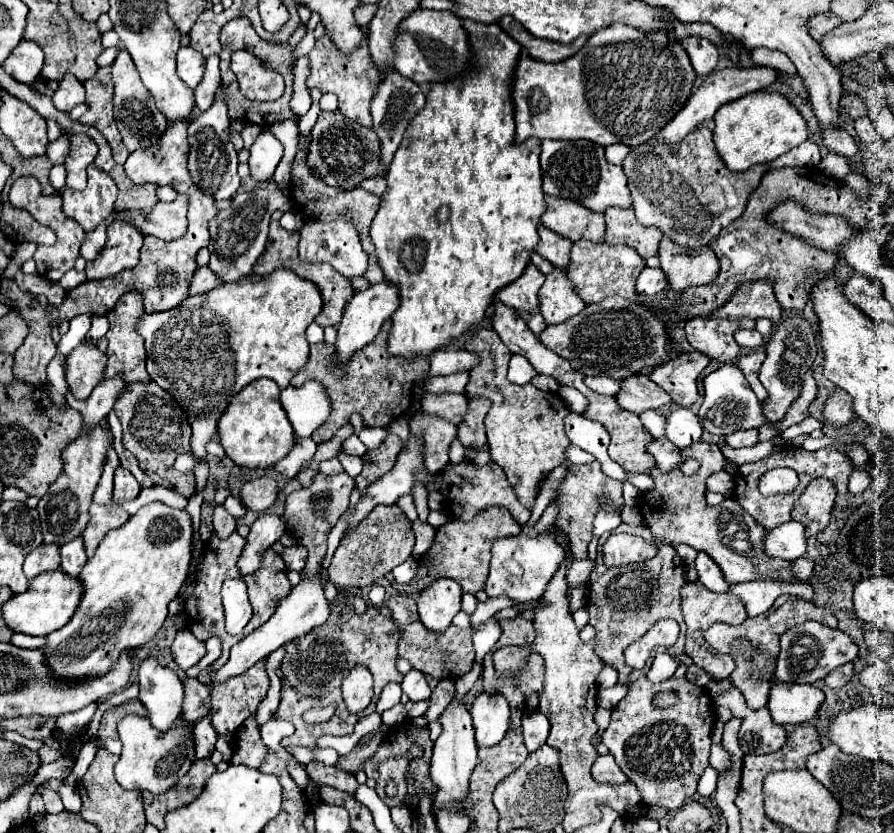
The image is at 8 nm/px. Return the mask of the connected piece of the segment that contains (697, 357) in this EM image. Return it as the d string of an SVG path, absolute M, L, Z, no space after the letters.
M693 350L681 354L677 360L663 364L661 368L655 368L649 378L657 382L665 392L669 392L675 404L689 408L699 398L697 378L707 368L707 364L709 358Z

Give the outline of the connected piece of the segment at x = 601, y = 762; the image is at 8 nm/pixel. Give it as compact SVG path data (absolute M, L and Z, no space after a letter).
M611 754L599 756L593 764L593 778L597 782L607 782L607 784L625 784L627 778L621 774L621 768L615 764L615 758Z

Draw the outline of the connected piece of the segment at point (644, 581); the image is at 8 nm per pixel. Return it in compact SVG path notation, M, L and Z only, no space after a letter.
M603 534L599 538L599 546L597 546L597 566L591 572L589 578L589 596L587 596L587 610L589 610L589 624L595 626L597 630L597 656L613 666L615 670L619 670L619 684L629 686L631 682L635 682L637 678L645 676L651 666L648 664L642 670L633 670L625 664L623 660L623 650L637 642L641 636L647 634L647 630L657 624L663 618L673 618L677 620L680 626L680 634L677 642L673 645L669 654L678 663L679 667L671 677L680 679L685 677L686 666L680 661L680 655L684 653L685 647L685 622L681 616L681 608L679 608L679 590L685 584L685 574L683 574L683 560L677 556L677 552L673 550L673 546L669 544L661 544L655 558L645 560L645 562L637 562L637 564L627 564L621 568L607 568L603 564L603 556L601 556L601 546L607 540L607 534Z

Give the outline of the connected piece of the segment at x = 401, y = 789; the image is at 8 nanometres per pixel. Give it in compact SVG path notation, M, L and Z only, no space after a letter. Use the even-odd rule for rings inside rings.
M389 758L378 766L379 778L377 778L375 790L388 807L404 805L404 795L407 792L405 780L407 768L409 768L409 760L405 760L405 758ZM387 778L395 778L395 782L397 782L397 794L393 798L387 798L385 790L383 790L383 784Z

